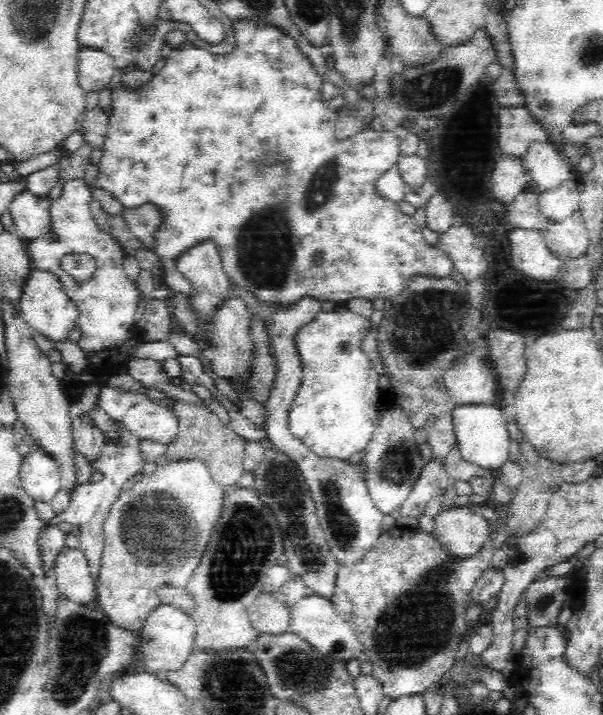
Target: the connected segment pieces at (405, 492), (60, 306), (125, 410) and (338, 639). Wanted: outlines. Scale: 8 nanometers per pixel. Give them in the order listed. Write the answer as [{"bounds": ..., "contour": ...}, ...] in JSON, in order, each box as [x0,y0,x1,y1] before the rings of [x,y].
[{"bounds":[364,402,428,514],"contour":[[[396,402],[382,410],[380,426],[374,432],[364,452],[364,466],[366,466],[370,496],[374,498],[382,514],[400,510],[402,504],[410,498],[414,486],[420,482],[422,474],[426,472],[428,464],[422,460],[420,448],[418,448],[422,440],[424,440],[424,434],[420,432],[420,428],[414,428],[414,424],[410,424],[410,416],[406,416],[406,410],[402,410]]]},{"bounds":[18,268,78,342],"contour":[[[32,268],[32,270],[26,274],[26,278],[24,278],[18,308],[20,308],[22,316],[26,318],[26,322],[30,324],[32,332],[42,332],[42,334],[44,334],[46,338],[50,338],[52,342],[66,340],[68,334],[70,334],[70,330],[76,328],[76,324],[74,324],[76,318],[78,318],[76,306],[68,300],[64,286],[62,286],[58,274],[54,274],[54,272]]]},{"bounds":[98,380,180,446],"contour":[[[98,380],[98,384],[102,386],[98,410],[102,410],[106,416],[110,416],[110,420],[122,420],[122,424],[126,424],[126,428],[130,428],[134,434],[142,436],[142,440],[160,442],[164,446],[170,446],[170,442],[174,442],[174,438],[178,436],[178,430],[180,430],[180,422],[176,420],[174,412],[160,408],[158,404],[150,402],[150,398],[140,392],[124,392],[120,388],[114,390],[106,382],[100,382],[100,380]]]},{"bounds":[288,596,364,662],"contour":[[[306,596],[292,608],[292,624],[290,624],[288,632],[300,636],[310,646],[314,646],[318,652],[322,652],[326,656],[332,656],[332,658],[346,660],[346,662],[356,658],[364,648],[362,642],[358,642],[358,634],[354,632],[352,624],[346,622],[338,614],[334,604],[328,598],[322,598],[322,596]]]}]

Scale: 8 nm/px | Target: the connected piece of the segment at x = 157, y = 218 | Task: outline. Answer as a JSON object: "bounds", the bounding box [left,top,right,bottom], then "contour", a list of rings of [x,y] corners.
{"bounds":[124,206,162,250],"contour":[[[140,206],[140,208],[126,208],[124,214],[130,230],[148,250],[156,248],[156,232],[162,226],[162,214],[156,206]]]}

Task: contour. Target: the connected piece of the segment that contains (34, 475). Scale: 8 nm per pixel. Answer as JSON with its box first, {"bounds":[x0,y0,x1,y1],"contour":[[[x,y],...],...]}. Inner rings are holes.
{"bounds":[20,448,62,502],"contour":[[[40,448],[30,452],[22,460],[20,468],[20,484],[36,502],[52,502],[58,490],[62,490],[62,468],[58,468],[58,460],[42,452]]]}

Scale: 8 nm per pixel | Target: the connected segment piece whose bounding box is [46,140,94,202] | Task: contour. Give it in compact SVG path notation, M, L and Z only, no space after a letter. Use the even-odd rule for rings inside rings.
M84 140L84 144L72 154L72 156L66 156L66 158L60 158L60 164L58 164L58 170L60 170L60 178L56 182L56 188L50 190L48 194L48 202L56 202L60 196L62 196L62 188L64 188L64 182L70 180L70 178L80 178L84 180L84 174L86 174L86 168L92 164L92 150L94 146Z

